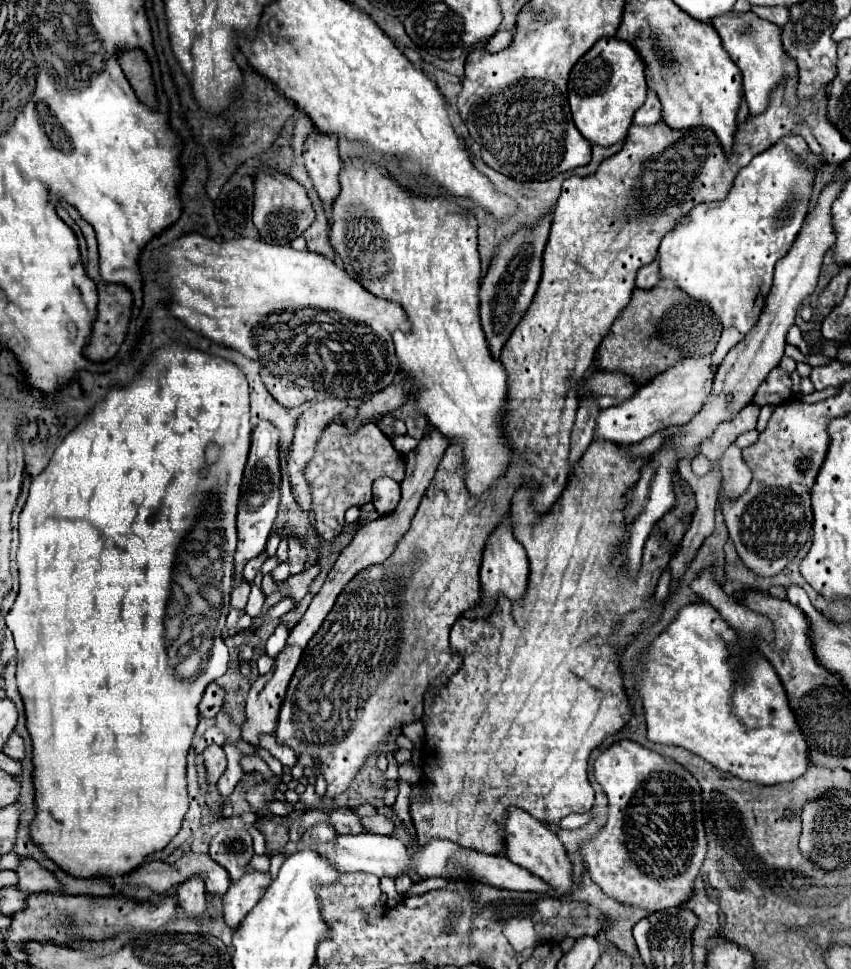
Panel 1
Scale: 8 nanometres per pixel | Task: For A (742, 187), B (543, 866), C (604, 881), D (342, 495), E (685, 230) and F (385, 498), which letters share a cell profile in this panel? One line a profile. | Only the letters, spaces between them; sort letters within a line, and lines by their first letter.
A E
B
C
D
F

